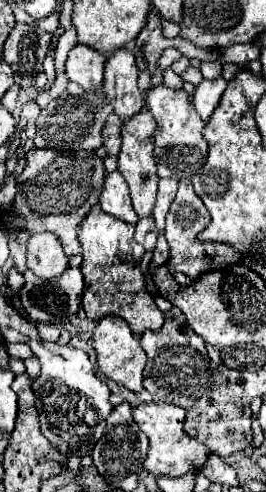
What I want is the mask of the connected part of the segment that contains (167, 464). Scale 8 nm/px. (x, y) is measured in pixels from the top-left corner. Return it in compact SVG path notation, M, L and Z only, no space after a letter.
M140 404L132 410L134 420L138 424L138 428L148 436L150 446L148 446L148 456L144 460L144 470L158 476L158 474L166 474L166 476L182 476L188 472L198 472L208 456L210 450L204 444L188 438L184 434L182 427L186 417L186 411L179 406L173 404Z

